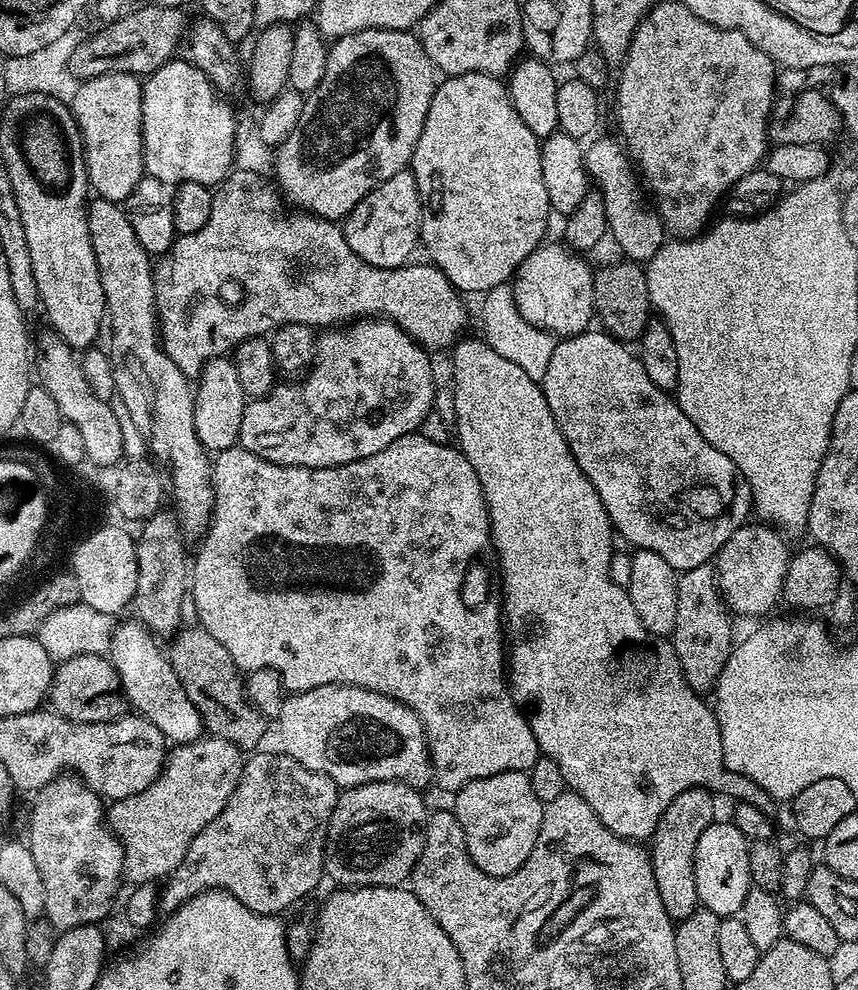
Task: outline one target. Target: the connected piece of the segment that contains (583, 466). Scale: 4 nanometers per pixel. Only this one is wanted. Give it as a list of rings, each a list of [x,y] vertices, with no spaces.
[[[585,330],[579,332],[577,336],[566,336],[553,343],[550,362],[546,362],[546,374],[542,381],[544,397],[550,406],[550,414],[554,414],[582,474],[586,474],[586,478],[590,478],[594,490],[598,490],[598,498],[602,498],[602,506],[606,506],[606,514],[610,518],[613,529],[619,535],[621,532],[633,544],[633,549],[648,549],[655,554],[660,554],[677,574],[694,570],[694,566],[709,563],[726,540],[734,534],[734,530],[749,523],[750,513],[754,508],[750,486],[744,475],[738,470],[738,466],[734,466],[734,462],[730,462],[730,458],[726,458],[726,454],[722,454],[722,450],[710,446],[710,442],[706,442],[702,438],[698,426],[694,426],[694,422],[690,422],[690,418],[686,418],[686,414],[680,409],[680,405],[676,403],[675,399],[650,380],[646,370],[643,369],[639,355],[627,343],[617,340],[604,330],[592,331]]]

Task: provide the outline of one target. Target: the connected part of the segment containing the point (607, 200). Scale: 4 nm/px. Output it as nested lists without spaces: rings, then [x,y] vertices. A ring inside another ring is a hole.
[[[608,136],[595,140],[591,141],[592,145],[587,145],[584,165],[588,167],[589,177],[595,183],[596,180],[600,183],[597,184],[598,191],[602,194],[611,239],[616,239],[617,246],[625,252],[623,255],[629,261],[650,261],[666,243],[664,223],[660,220],[660,214],[650,203],[642,187],[641,177],[627,151],[622,147],[621,141],[616,138],[611,140]]]

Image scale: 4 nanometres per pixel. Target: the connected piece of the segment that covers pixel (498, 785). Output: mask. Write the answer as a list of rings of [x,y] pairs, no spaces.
[[[507,772],[478,778],[455,793],[454,800],[464,845],[481,870],[491,876],[509,876],[528,861],[534,842],[538,842],[545,806],[534,794],[534,786],[530,786],[529,773]]]

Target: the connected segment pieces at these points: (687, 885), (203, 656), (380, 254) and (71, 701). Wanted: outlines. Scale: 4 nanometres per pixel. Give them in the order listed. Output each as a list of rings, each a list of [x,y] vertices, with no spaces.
[[[706,788],[682,790],[670,806],[666,806],[666,814],[658,822],[650,841],[650,855],[654,882],[658,882],[658,895],[662,898],[662,906],[673,922],[690,918],[694,910],[701,907],[698,898],[698,882],[694,878],[694,858],[698,850],[698,838],[702,838],[702,830],[714,822],[712,816],[716,812],[713,793]]]
[[[199,626],[181,627],[170,643],[172,649],[169,647],[166,652],[168,661],[172,663],[174,674],[178,674],[178,682],[182,682],[182,690],[186,690],[190,702],[194,702],[207,735],[221,736],[241,750],[259,749],[263,745],[260,743],[264,740],[266,718],[248,701],[244,690],[245,677],[234,658],[230,658],[226,646]]]
[[[410,170],[399,172],[394,178],[386,178],[386,182],[372,188],[370,194],[366,194],[366,198],[362,198],[362,202],[344,217],[342,227],[346,242],[350,242],[350,250],[354,250],[362,262],[370,262],[370,266],[379,268],[400,268],[409,263],[413,259],[412,251],[420,244],[420,195],[414,174]]]
[[[90,653],[71,656],[69,660],[55,665],[47,703],[51,711],[62,718],[83,724],[119,720],[126,712],[124,689],[120,687],[116,667],[107,655],[95,656]]]

